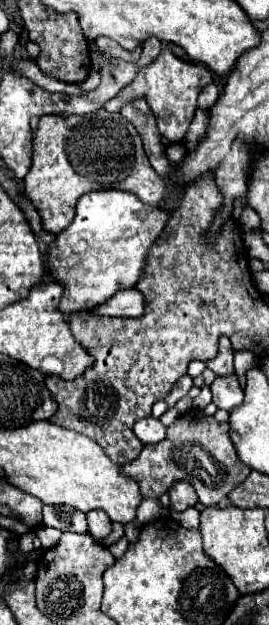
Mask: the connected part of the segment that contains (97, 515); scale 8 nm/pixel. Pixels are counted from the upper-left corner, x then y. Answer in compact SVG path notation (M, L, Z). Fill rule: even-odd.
M92 510L86 516L88 516L88 532L94 538L104 540L112 532L112 520L102 510Z

